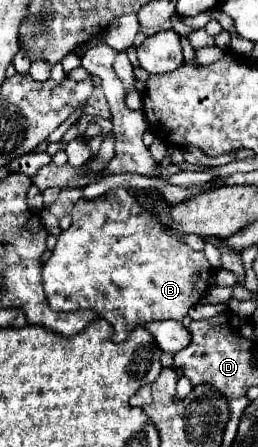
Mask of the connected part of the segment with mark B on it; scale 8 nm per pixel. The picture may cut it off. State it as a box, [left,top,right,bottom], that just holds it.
[43,188,211,342]

